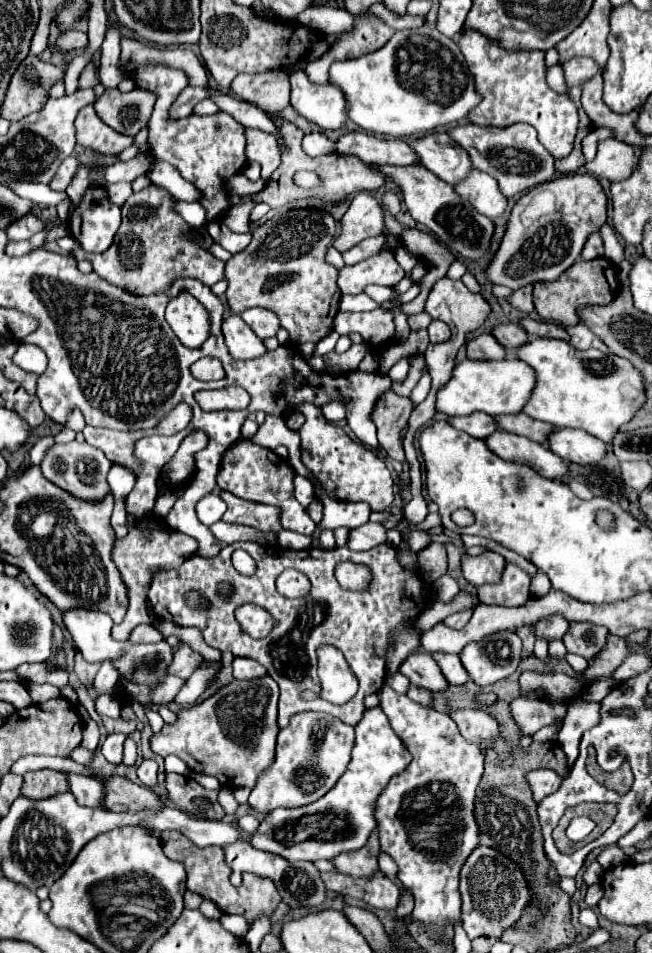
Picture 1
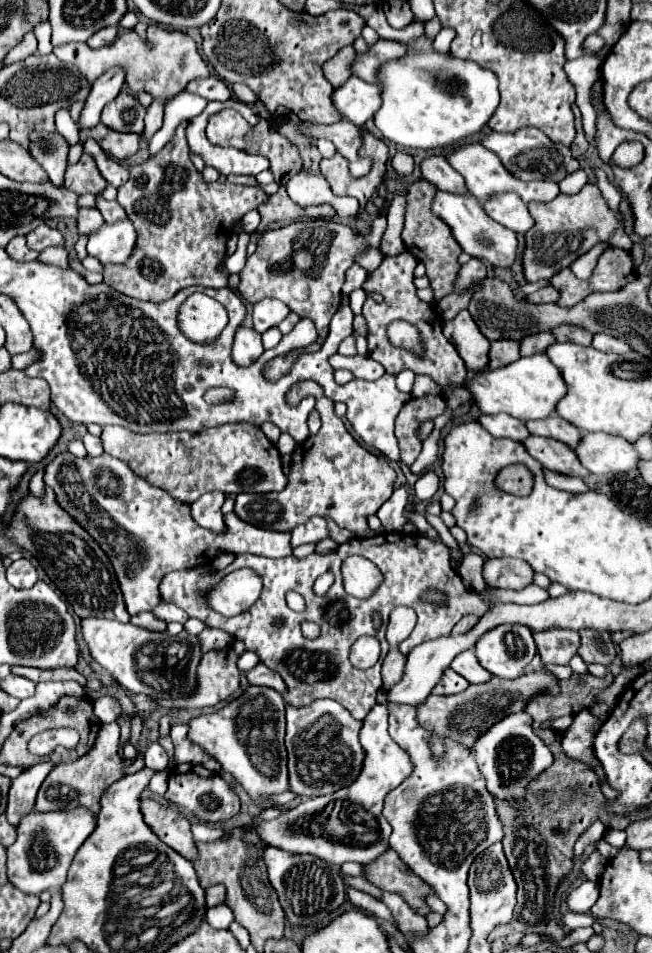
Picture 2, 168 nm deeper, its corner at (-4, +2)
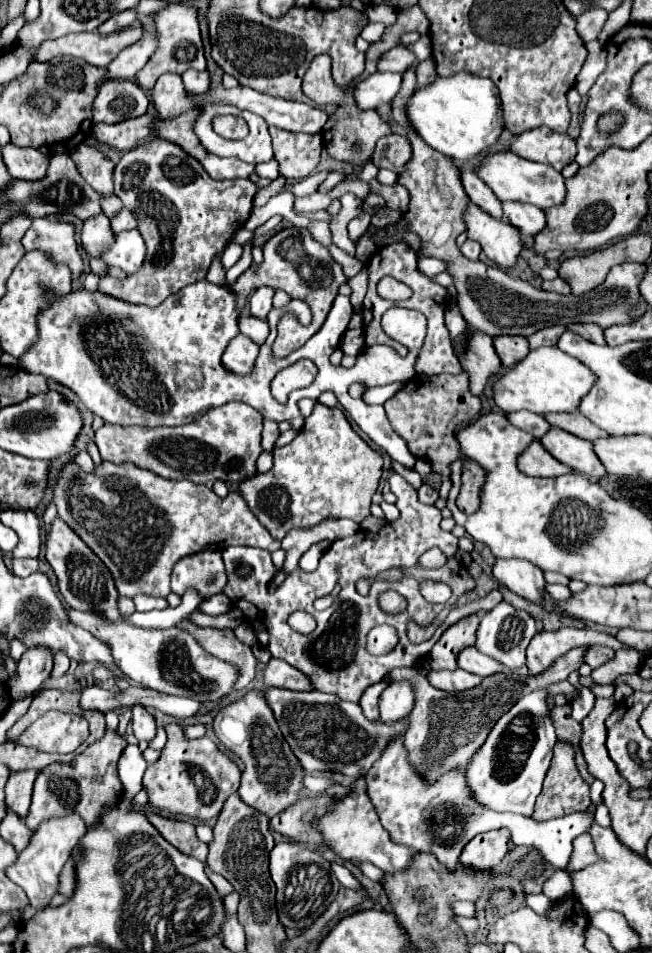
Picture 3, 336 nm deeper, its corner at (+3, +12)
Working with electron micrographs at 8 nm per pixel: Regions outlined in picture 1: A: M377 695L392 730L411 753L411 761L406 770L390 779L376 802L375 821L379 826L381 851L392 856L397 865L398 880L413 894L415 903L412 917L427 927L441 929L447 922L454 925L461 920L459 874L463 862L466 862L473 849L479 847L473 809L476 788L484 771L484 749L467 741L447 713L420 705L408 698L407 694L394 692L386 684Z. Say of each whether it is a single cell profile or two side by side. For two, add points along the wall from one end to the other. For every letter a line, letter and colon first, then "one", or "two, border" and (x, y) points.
A: one

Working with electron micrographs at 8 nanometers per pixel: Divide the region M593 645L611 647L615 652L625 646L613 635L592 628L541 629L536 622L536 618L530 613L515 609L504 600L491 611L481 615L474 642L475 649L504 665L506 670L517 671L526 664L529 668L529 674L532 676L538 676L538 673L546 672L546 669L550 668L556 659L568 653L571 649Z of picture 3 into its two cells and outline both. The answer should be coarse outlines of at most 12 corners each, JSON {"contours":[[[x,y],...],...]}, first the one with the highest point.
{"contours":[[[503,600],[481,615],[474,646],[517,671],[539,628]],[[592,628],[541,629],[526,650],[529,674],[579,646],[625,645]]]}

